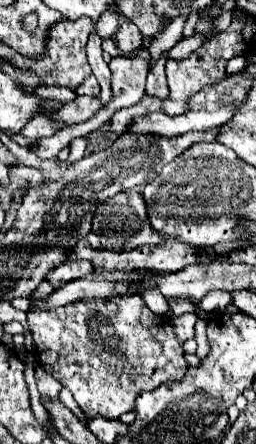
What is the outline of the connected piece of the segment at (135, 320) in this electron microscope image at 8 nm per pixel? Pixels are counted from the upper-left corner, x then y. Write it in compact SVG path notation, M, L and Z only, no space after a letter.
M139 295L115 297L107 301L77 301L75 305L55 311L27 311L27 321L41 367L73 393L87 417L101 415L105 419L117 419L119 415L133 411L139 391L155 389L169 379L179 381L187 371L185 351L173 333L173 319L155 315Z

